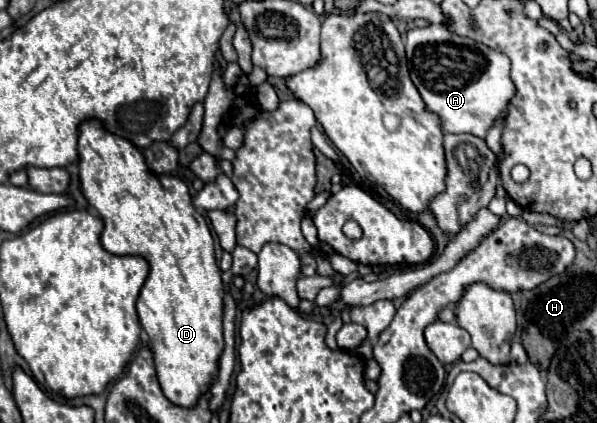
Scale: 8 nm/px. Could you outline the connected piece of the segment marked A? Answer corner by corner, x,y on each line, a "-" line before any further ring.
428,25
424,29
410,29
406,35
406,55
410,77
418,87
428,111
436,111
442,117
444,133
472,133
486,137
492,123
508,109
508,103
516,95
516,87
510,79
510,59
484,43
470,37
460,37
452,33
446,25

